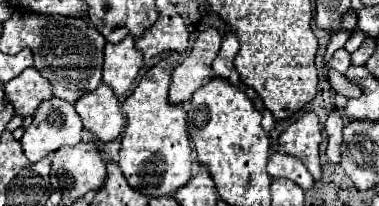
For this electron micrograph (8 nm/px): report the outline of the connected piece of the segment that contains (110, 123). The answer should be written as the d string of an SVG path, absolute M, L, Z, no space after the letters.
M100 84L94 92L82 96L74 108L82 118L84 130L90 132L94 140L112 142L120 138L124 130L124 112L110 86Z

